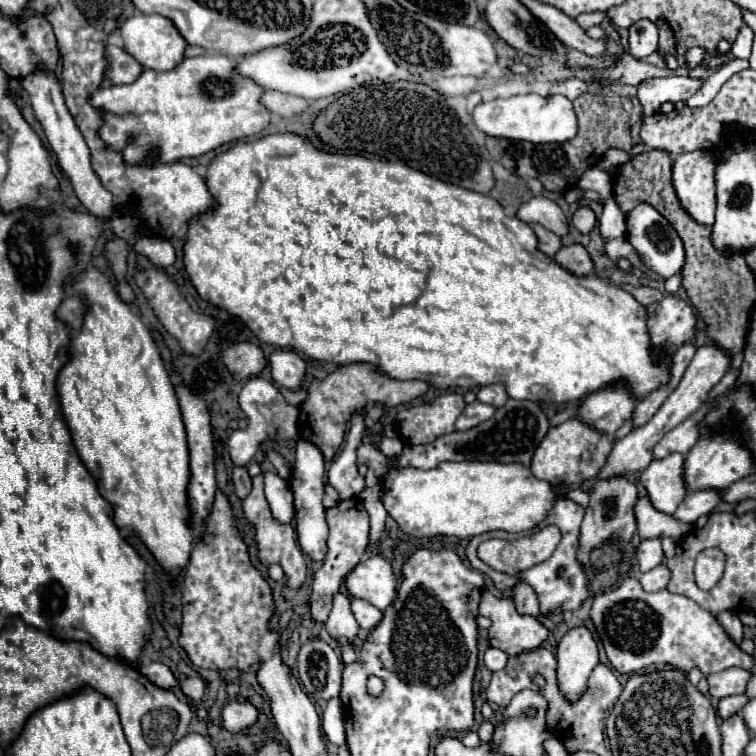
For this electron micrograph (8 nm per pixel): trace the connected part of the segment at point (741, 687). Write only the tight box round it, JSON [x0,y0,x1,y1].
[708,667,750,699]

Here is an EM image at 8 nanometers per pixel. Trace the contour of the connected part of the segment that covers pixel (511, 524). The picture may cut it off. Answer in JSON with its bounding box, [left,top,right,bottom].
[382,461,558,539]

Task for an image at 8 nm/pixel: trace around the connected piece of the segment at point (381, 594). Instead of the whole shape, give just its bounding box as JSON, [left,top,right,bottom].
[344,555,396,611]

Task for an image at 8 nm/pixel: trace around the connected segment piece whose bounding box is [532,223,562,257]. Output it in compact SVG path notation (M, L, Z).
M532 225L532 231L536 233L536 237L538 237L538 249L544 253L544 255L548 255L548 257L552 257L560 247L562 247L562 241L560 241L560 237L556 237L552 231L548 231L546 227L542 227L542 225Z

